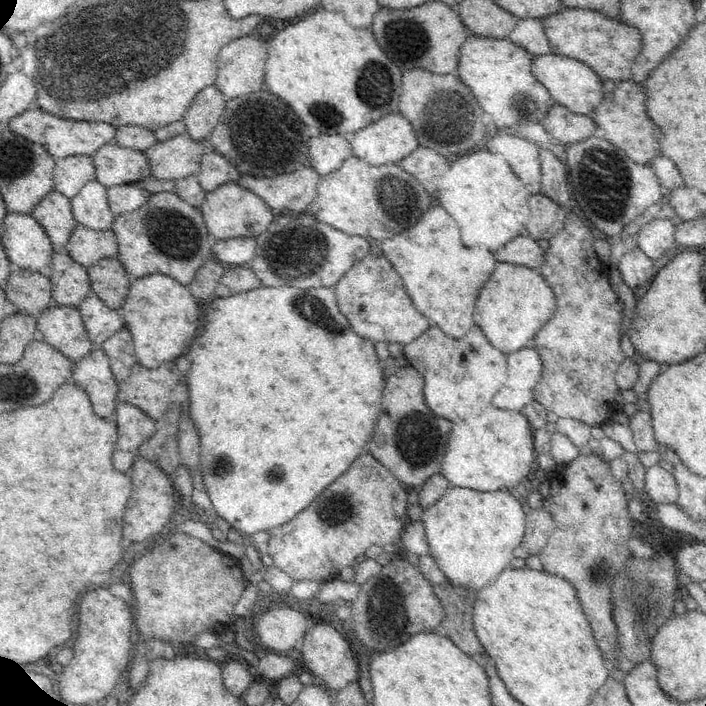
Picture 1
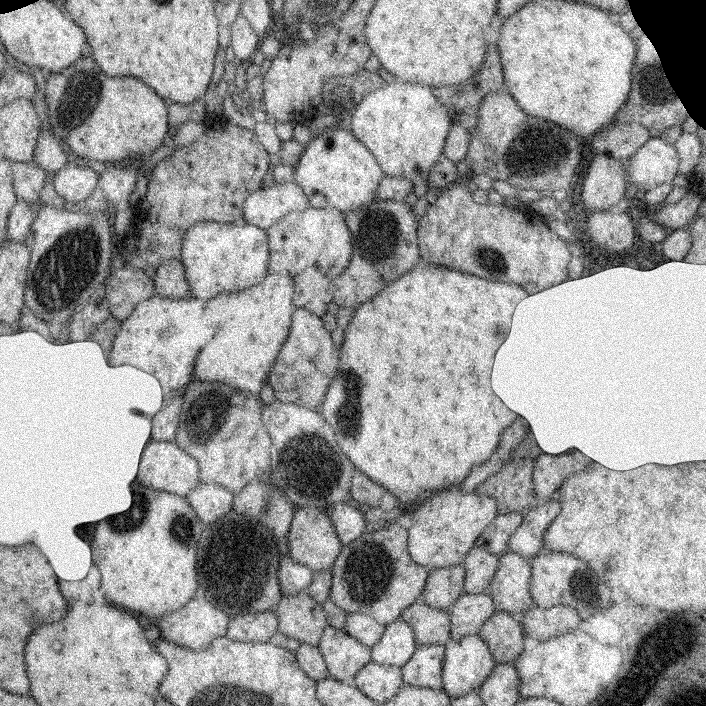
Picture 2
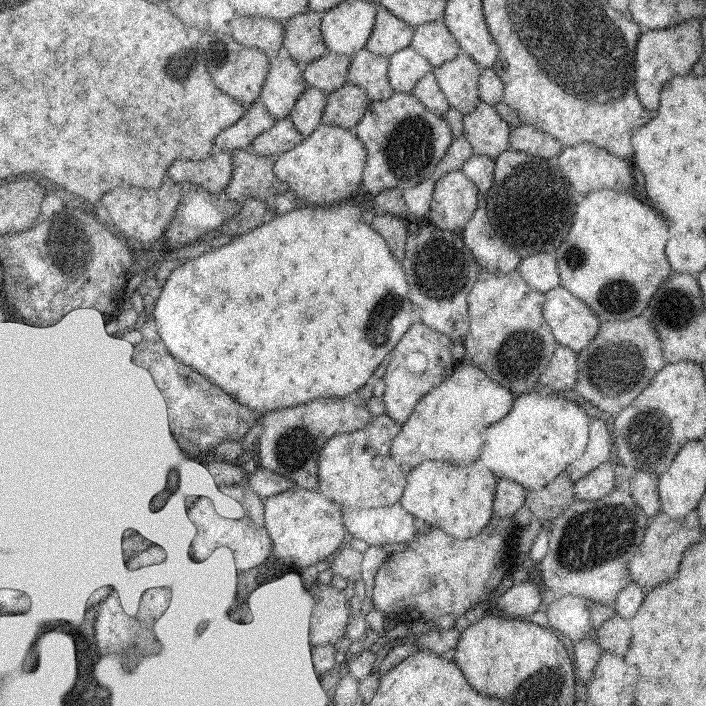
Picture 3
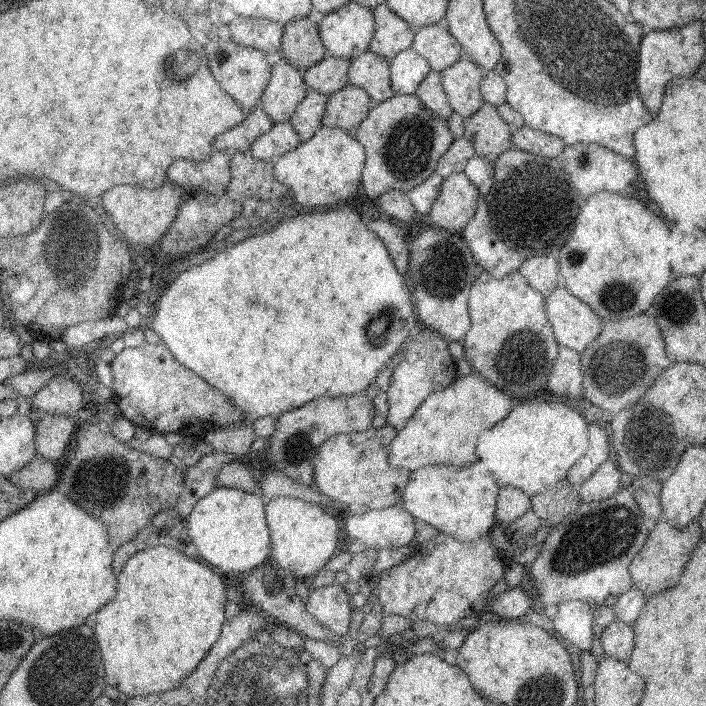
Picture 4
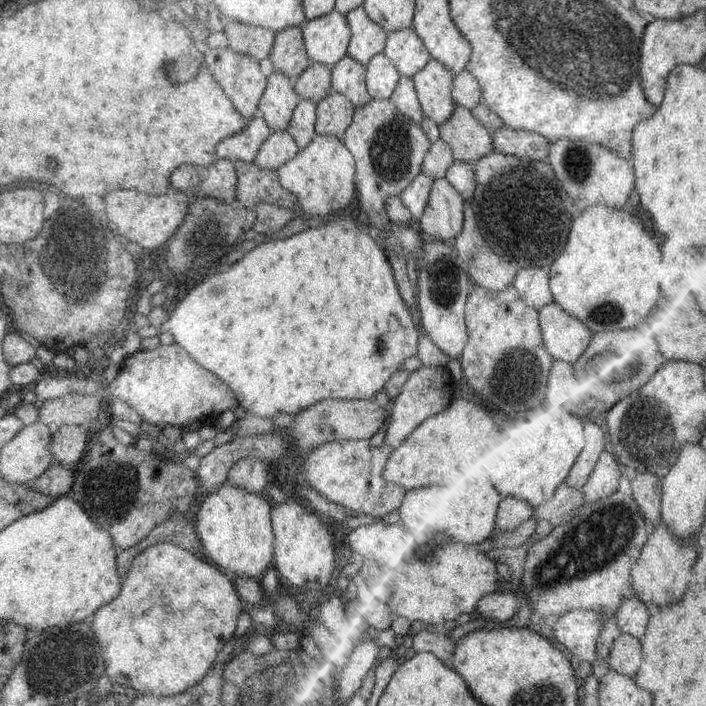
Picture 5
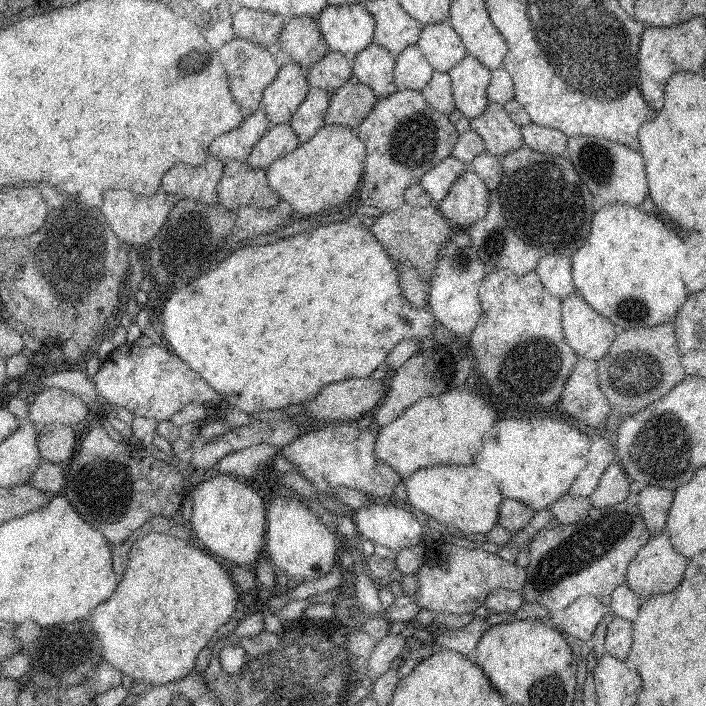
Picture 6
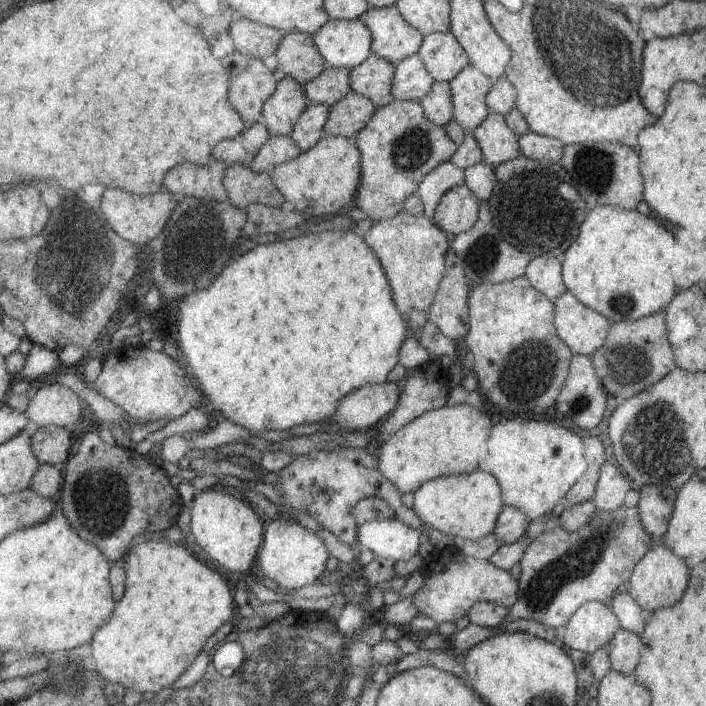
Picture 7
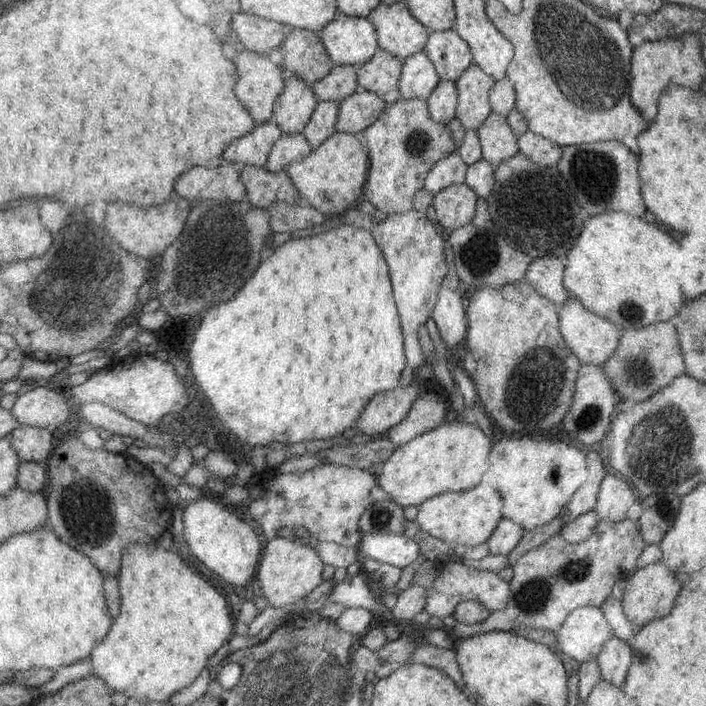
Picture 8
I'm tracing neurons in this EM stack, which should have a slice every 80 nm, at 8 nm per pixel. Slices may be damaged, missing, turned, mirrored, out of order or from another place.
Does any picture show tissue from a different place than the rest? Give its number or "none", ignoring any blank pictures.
none

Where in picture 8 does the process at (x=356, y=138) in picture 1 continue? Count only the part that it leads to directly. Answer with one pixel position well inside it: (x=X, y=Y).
(x=592, y=339)

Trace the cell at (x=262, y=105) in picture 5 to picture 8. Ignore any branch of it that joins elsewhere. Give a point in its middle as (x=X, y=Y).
(x=291, y=111)

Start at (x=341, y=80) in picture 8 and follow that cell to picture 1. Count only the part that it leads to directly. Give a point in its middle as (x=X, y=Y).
(x=71, y=283)

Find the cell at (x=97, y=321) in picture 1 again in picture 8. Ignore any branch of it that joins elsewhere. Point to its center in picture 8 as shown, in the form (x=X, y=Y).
(x=322, y=125)

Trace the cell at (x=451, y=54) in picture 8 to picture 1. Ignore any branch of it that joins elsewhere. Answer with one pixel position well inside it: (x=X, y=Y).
(x=70, y=174)

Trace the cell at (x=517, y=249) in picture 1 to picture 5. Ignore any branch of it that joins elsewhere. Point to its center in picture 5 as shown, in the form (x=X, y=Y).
(x=510, y=513)

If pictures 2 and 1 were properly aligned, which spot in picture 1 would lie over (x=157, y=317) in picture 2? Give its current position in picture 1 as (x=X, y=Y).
(x=512, y=220)

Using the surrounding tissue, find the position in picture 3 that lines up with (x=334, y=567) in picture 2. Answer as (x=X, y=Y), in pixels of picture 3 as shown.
(x=439, y=164)

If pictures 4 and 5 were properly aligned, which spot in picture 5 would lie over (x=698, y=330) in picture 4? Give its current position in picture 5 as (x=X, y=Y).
(x=692, y=331)

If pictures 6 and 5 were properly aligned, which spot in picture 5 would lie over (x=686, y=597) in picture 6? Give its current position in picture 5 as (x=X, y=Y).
(x=695, y=614)

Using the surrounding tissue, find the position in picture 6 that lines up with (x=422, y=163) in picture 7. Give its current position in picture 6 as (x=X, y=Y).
(x=427, y=154)

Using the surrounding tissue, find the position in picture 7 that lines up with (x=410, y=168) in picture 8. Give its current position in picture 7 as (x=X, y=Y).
(x=407, y=174)

